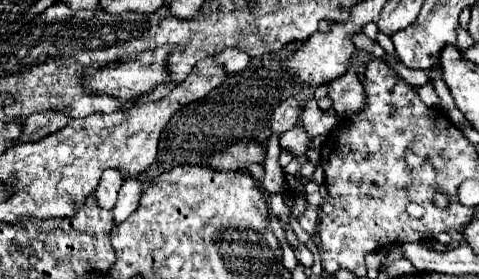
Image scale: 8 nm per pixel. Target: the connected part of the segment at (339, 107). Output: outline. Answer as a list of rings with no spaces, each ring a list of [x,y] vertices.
[[[350,70],[340,79],[332,81],[328,85],[328,95],[332,97],[332,109],[340,117],[354,117],[358,111],[364,109],[366,94],[362,82],[358,79],[354,82],[354,72]]]

